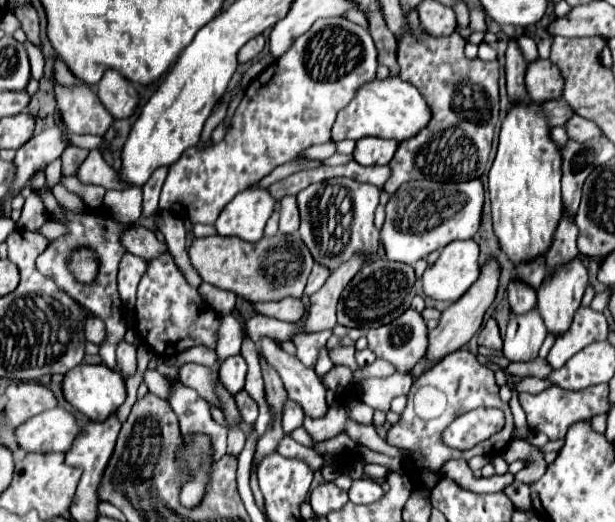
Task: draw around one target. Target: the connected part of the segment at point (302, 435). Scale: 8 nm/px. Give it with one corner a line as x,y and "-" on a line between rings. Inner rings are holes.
299,427
299,429
295,429
295,431
291,433
291,437
293,437
297,443
301,443
301,445
307,445
309,449
315,449
315,441
313,441
313,439
311,439
311,435
307,433
307,429

